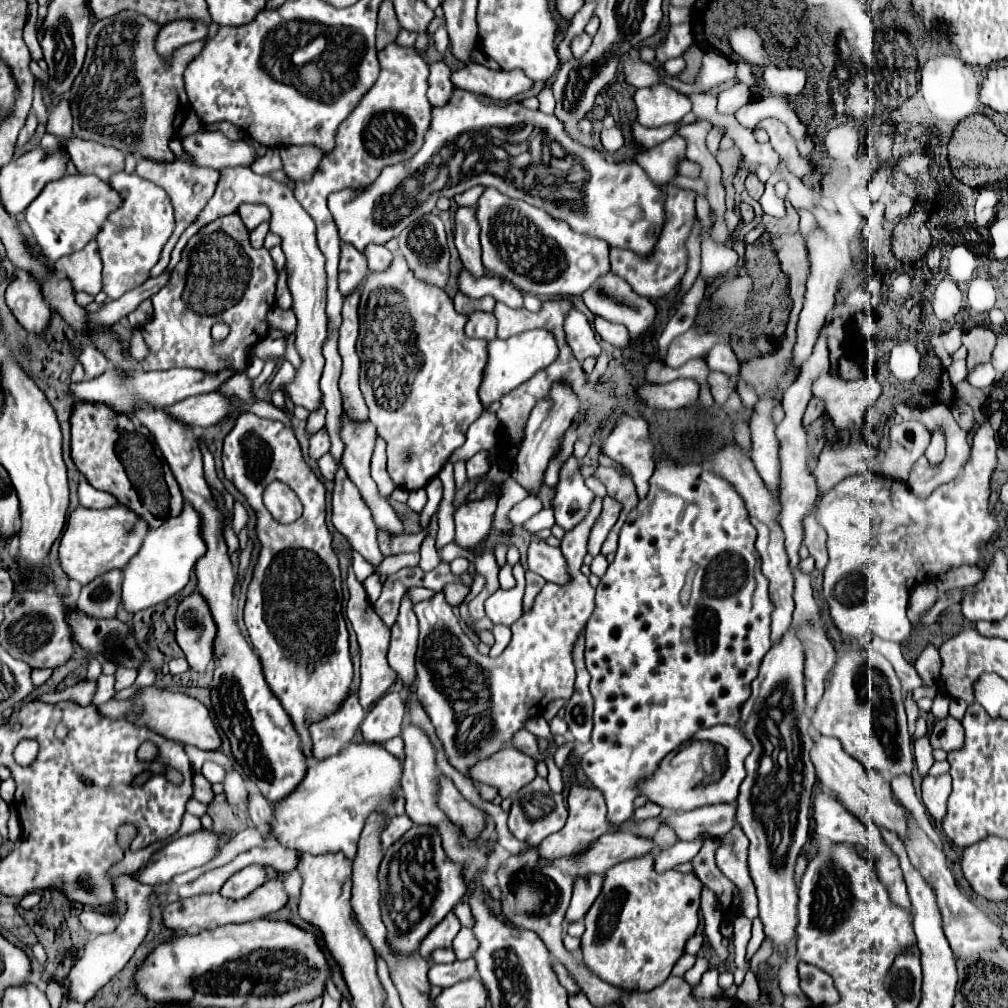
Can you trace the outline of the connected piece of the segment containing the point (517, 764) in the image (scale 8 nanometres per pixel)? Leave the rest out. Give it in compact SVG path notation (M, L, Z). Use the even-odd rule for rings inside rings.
M509 745L501 749L501 753L493 753L493 757L477 761L477 765L469 769L469 779L473 783L497 787L497 793L503 799L517 793L521 787L533 781L535 775L535 761Z

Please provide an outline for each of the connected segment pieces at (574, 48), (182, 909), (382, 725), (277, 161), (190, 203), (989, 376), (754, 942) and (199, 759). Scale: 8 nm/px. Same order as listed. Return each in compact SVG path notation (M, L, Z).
M587 33L577 35L577 37L571 41L571 53L573 53L573 57L579 59L579 57L589 49L589 45L591 45L591 37L589 37Z
M273 879L273 881L265 881L251 895L247 895L245 899L239 899L239 901L219 897L219 893L209 893L209 895L199 895L193 899L179 899L175 903L169 903L163 911L163 925L165 925L165 929L173 931L175 937L179 937L183 933L199 933L203 929L215 929L215 927L221 927L227 923L255 921L269 913L279 911L285 903L287 903L287 893L283 889L283 881Z
M385 693L377 699L361 723L363 739L367 743L385 743L401 735L405 719L405 701L401 693Z
M269 147L267 153L265 153L265 157L263 157L261 161L253 163L251 169L253 169L255 173L259 173L259 175L267 175L269 171L279 171L279 169L283 169L283 161L281 161L281 157L279 157L279 149L277 149L277 147Z
M141 159L141 161L137 163L135 171L137 171L139 177L147 177L151 183L161 185L161 187L167 191L167 195L169 195L169 199L171 199L171 203L173 203L173 209L175 209L175 223L177 223L177 227L175 227L173 235L169 237L169 241L165 243L165 249L163 249L163 253L161 253L157 265L151 269L151 277L157 277L157 275L161 275L161 273L165 271L165 267L167 267L167 263L169 263L169 253L171 253L171 249L175 247L179 235L195 221L197 213L201 213L201 209L207 205L209 197L213 197L215 187L217 187L217 181L219 181L219 171L213 171L213 169L207 169L207 167L197 167L197 165L187 163L187 161L183 161L183 159L175 159L175 161L169 161L169 163Z
M990 362L977 365L974 370L968 374L967 381L973 387L987 387L994 383L996 378L995 370Z
M756 917L752 920L752 930L751 930L752 937L747 945L746 949L746 968L750 968L749 961L752 958L752 956L755 954L755 952L759 949L761 946L765 934L763 931L763 925L759 917Z
M185 745L185 751L187 751L189 760L195 771L200 771L204 762L207 760L215 761L215 763L219 763L219 765L225 765L227 769L233 769L231 761L229 761L221 751L205 751L191 747L191 745Z

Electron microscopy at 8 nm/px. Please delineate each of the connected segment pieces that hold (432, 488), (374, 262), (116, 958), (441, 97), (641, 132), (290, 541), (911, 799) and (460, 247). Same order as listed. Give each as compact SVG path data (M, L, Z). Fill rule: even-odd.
M436 476L425 487L427 493L427 503L420 513L420 524L423 529L427 528L431 517L437 512L439 503L442 499L442 483Z
M369 245L369 249L365 249L365 257L367 257L369 271L387 269L393 261L393 253L383 245Z
M121 873L113 881L113 887L115 887L115 897L119 901L125 901L127 903L127 909L123 913L117 929L111 935L97 935L95 939L91 939L85 945L81 957L77 957L77 961L73 963L71 971L67 973L67 977L65 977L67 995L73 1001L87 1003L101 987L105 987L125 967L125 963L131 959L131 955L135 953L135 949L139 947L139 943L147 935L147 927L149 927L149 905L151 905L149 895L153 893L153 889L147 887L147 885L141 885L135 879L125 877Z
M435 61L435 63L429 63L429 91L427 91L427 97L429 97L429 103L433 107L441 107L445 103L449 103L449 97L455 89L455 85L451 83L451 69L441 63L441 61Z
M633 123L633 137L637 143L641 143L645 149L653 149L655 145L663 143L665 139L669 139L671 135L677 133L677 127L681 123L671 123L671 125L663 125L663 127L655 127L655 129L649 129L649 127L643 127L639 123Z
M241 413L239 421L235 423L233 431L225 437L223 445L223 469L225 477L233 481L233 485L247 497L249 505L257 513L257 537L261 541L259 561L253 571L253 581L247 591L245 603L245 625L255 647L259 661L263 663L263 675L269 683L271 691L279 697L283 709L293 721L303 745L303 753L307 759L313 757L311 751L311 737L309 725L317 719L325 719L333 715L339 705L349 695L353 683L353 663L349 657L349 635L345 629L345 621L341 615L343 591L341 591L341 573L337 555L331 549L331 535L325 525L327 515L327 501L325 501L325 487L313 475L313 471L303 461L299 443L293 435L293 429L281 421L263 419L255 413ZM271 481L287 483L299 501L303 503L303 515L289 523L281 525L271 517L267 507L263 505L263 491Z
M900 775L891 781L891 788L896 797L914 815L927 836L942 849L939 833L931 823L926 807L916 795L913 779L907 775Z
M457 207L455 211L455 247L461 255L463 267L475 275L485 275L481 263L481 245L479 245L479 223L475 217L475 207Z

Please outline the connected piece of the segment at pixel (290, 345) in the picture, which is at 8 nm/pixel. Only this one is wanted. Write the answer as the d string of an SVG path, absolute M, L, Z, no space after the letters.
M289 334L286 337L287 347L285 347L285 359L291 361L293 367L299 367L299 355L297 355L297 350L294 346L295 335Z

